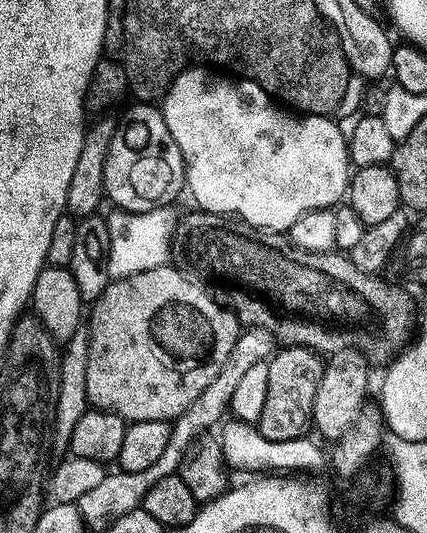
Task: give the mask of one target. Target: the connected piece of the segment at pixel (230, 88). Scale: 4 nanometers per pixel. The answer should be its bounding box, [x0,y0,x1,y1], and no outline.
[161,69,353,233]

